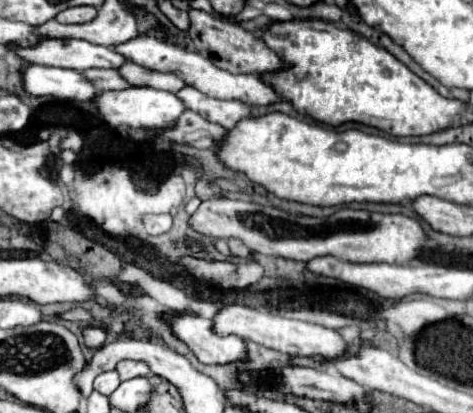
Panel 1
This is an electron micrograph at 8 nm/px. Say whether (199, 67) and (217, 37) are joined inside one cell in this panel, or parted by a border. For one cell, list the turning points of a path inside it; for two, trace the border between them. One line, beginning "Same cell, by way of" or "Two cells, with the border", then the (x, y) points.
Two cells, with the border (193, 49), (203, 58), (210, 60), (217, 68), (222, 68), (233, 74), (256, 74), (263, 77)

